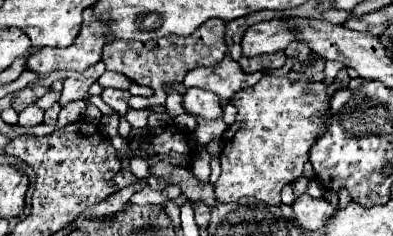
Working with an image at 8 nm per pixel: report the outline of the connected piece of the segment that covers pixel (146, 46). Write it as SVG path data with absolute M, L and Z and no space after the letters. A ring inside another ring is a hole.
M220 19L206 21L196 33L188 37L164 37L160 41L112 41L104 47L102 63L108 71L116 71L126 75L132 83L148 85L154 91L160 91L164 83L182 83L186 73L196 67L214 67L222 61L226 53L224 43L224 27L226 23Z

